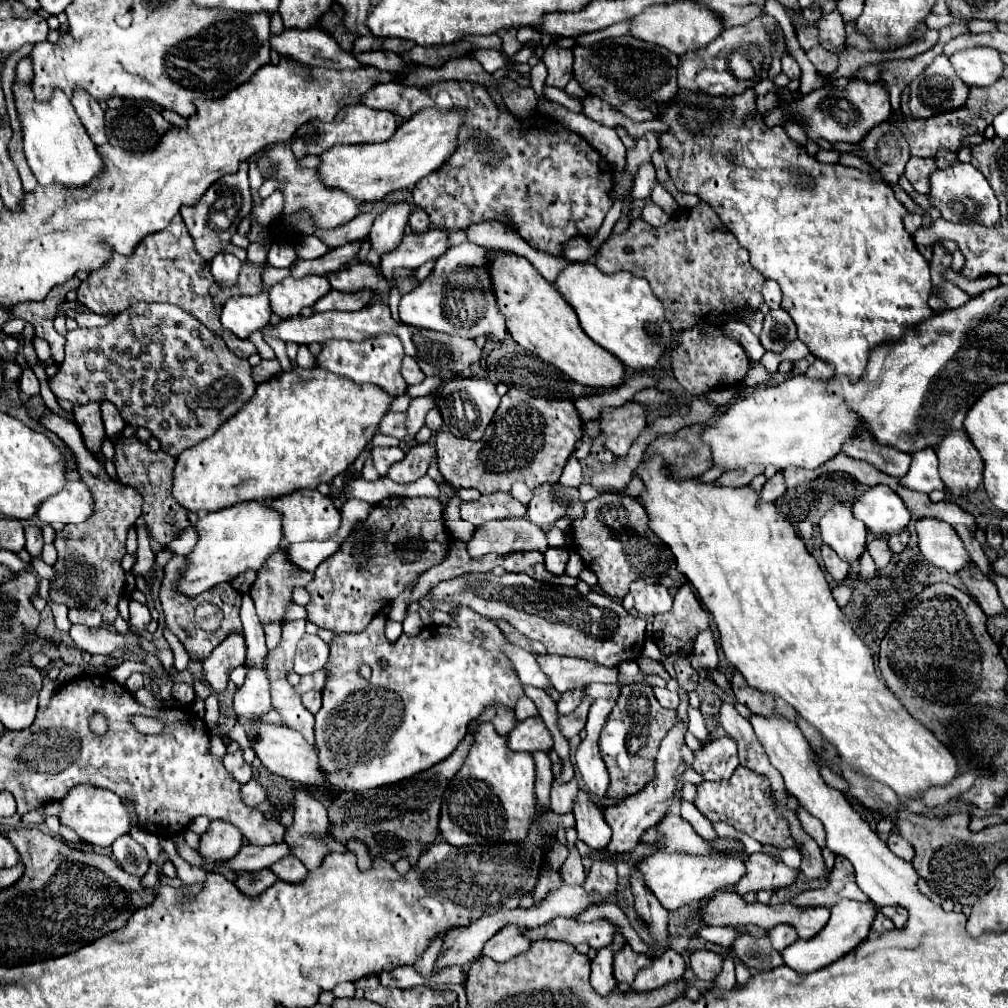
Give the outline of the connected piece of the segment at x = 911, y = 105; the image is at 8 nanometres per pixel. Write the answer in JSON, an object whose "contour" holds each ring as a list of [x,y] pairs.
{"contour":[[[937,56],[933,60],[933,64],[919,76],[915,78],[905,90],[903,90],[903,96],[901,96],[901,110],[903,114],[907,116],[913,116],[913,118],[929,118],[929,116],[935,116],[941,114],[941,112],[947,112],[951,108],[957,108],[957,106],[963,106],[965,100],[969,96],[969,86],[963,84],[955,72],[953,72],[953,66],[951,62],[947,60],[947,56]]]}

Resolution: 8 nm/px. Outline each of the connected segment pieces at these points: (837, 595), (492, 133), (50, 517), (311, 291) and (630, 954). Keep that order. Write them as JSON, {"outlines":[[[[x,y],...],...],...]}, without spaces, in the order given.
{"outlines":[[[[839,584],[839,586],[833,588],[833,598],[835,598],[835,602],[843,608],[843,606],[847,604],[847,600],[851,598],[851,592],[853,592],[851,586],[847,586],[847,584]]],[[[387,82],[371,86],[367,94],[361,96],[361,104],[377,110],[389,110],[401,118],[411,118],[423,108],[439,108],[441,112],[447,112],[451,108],[465,108],[469,112],[459,132],[459,148],[447,160],[447,168],[439,168],[433,176],[421,180],[413,190],[415,204],[429,214],[431,222],[437,228],[465,230],[475,222],[499,220],[515,228],[519,236],[523,236],[533,248],[549,252],[553,256],[561,256],[563,242],[573,236],[593,236],[613,204],[609,202],[613,166],[609,168],[609,162],[601,158],[599,152],[597,162],[593,162],[583,146],[577,148],[575,144],[569,144],[565,140],[543,140],[543,134],[533,136],[531,120],[521,120],[507,110],[497,110],[485,86],[473,82],[435,82],[429,88],[417,88],[403,86],[399,82]]],[[[77,480],[77,482],[67,482],[61,492],[41,502],[37,508],[37,518],[47,524],[55,522],[77,524],[87,520],[91,512],[93,512],[91,492],[81,480]]],[[[305,276],[305,278],[285,278],[275,284],[269,292],[271,310],[281,318],[291,318],[305,306],[313,306],[331,290],[325,276]]],[[[625,944],[625,948],[621,948],[617,954],[615,954],[615,960],[613,960],[613,974],[615,974],[615,980],[617,982],[627,982],[631,984],[637,970],[651,966],[653,959],[646,954],[637,954],[629,948],[629,944]]]]}

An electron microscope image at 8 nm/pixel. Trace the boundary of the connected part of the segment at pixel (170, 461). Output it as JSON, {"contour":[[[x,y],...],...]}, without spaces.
{"contour":[[[135,436],[115,440],[115,468],[121,482],[131,484],[143,496],[143,514],[141,518],[147,524],[149,536],[161,546],[171,544],[187,526],[195,526],[197,514],[181,508],[171,496],[171,478],[175,468],[175,458],[165,452],[151,452],[147,444],[139,442]]]}

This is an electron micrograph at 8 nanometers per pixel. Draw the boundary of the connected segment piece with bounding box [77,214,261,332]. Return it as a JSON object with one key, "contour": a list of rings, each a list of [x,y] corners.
{"contour":[[[177,214],[171,224],[155,234],[145,236],[133,250],[131,256],[123,256],[113,252],[111,260],[107,260],[101,268],[93,270],[85,282],[77,288],[77,300],[85,304],[89,310],[97,314],[105,312],[123,312],[131,304],[139,302],[165,302],[183,308],[193,314],[201,324],[211,328],[211,332],[219,332],[219,308],[233,294],[259,294],[261,292],[261,268],[243,264],[239,284],[233,288],[221,288],[209,270],[209,262],[203,260],[195,248],[193,240],[183,224],[183,218]]]}

